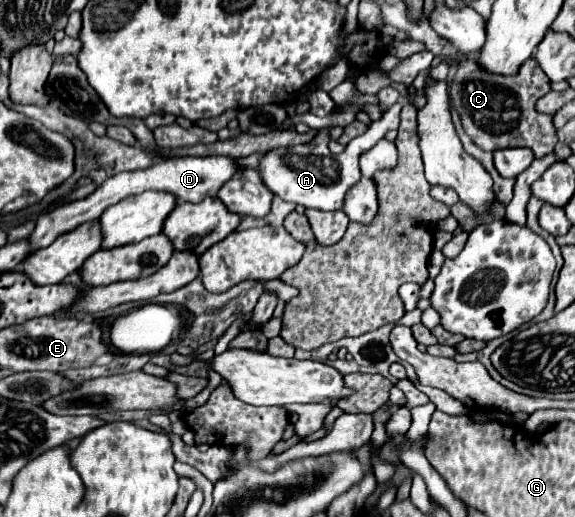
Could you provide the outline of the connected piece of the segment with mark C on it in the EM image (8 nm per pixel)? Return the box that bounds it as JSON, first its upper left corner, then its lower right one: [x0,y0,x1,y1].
[452,58,558,158]

